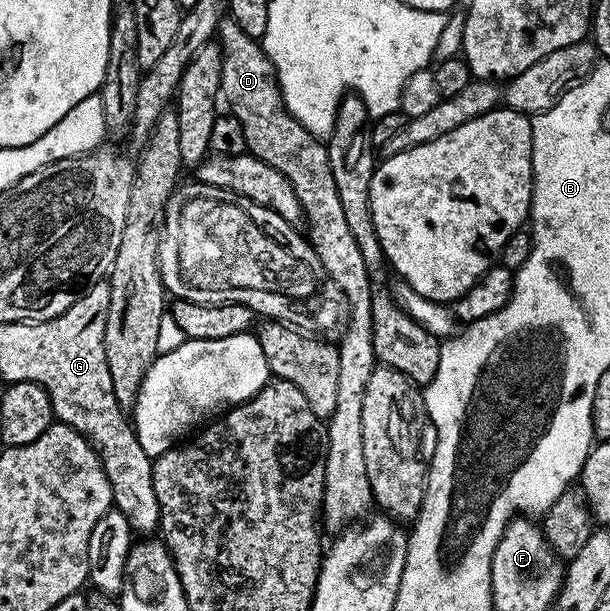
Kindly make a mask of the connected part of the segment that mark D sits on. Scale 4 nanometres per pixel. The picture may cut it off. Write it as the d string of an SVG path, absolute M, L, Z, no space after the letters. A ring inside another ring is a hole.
M231 17L220 20L218 42L222 57L222 77L220 78L222 99L229 103L231 114L236 115L241 122L245 134L247 154L266 161L266 165L274 165L282 177L290 181L294 193L298 193L298 201L304 210L303 222L308 223L306 238L312 244L318 261L326 269L326 273L342 289L348 306L348 321L343 324L342 334L338 339L338 402L334 405L334 413L326 421L328 432L328 452L326 453L326 473L324 474L324 498L322 500L322 523L340 533L363 520L368 510L373 510L374 496L370 489L370 481L366 477L366 457L362 457L362 397L366 397L366 384L370 381L370 373L378 366L374 353L374 337L372 336L372 292L374 284L368 276L366 261L362 261L362 249L358 249L358 241L354 241L354 233L350 233L350 225L346 225L346 216L342 214L342 200L338 197L338 185L334 185L334 173L330 173L327 146L316 136L311 135L288 112L288 106L280 92L276 81L276 68L268 59L263 46L257 40L251 39L235 23Z

